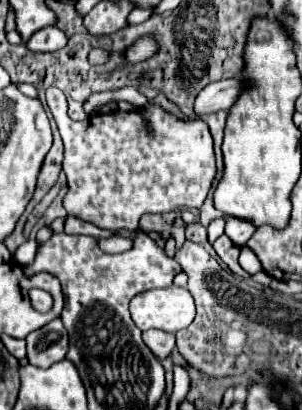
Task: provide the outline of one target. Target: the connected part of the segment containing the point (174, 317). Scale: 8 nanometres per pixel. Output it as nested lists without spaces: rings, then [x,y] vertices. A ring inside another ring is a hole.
[[[171,285],[131,299],[131,317],[141,331],[159,329],[176,334],[187,328],[195,315],[194,299],[183,287]]]

